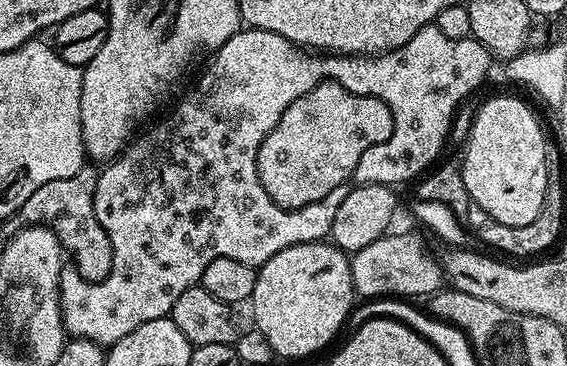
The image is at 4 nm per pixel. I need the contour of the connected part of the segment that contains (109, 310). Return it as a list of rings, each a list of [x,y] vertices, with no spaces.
[[[431,23],[425,25],[420,31],[416,31],[416,35],[412,35],[412,39],[408,39],[408,43],[404,43],[387,53],[375,53],[373,55],[323,55],[321,52],[307,51],[292,44],[288,39],[284,39],[284,35],[276,35],[272,31],[264,31],[263,29],[243,27],[239,29],[236,35],[232,35],[232,39],[228,39],[228,43],[224,43],[224,47],[220,47],[213,53],[206,63],[206,70],[199,75],[198,82],[183,95],[182,102],[163,121],[155,120],[149,126],[151,129],[147,133],[145,131],[139,132],[127,144],[126,148],[98,174],[98,182],[94,192],[94,206],[96,207],[96,219],[100,219],[100,227],[104,227],[104,231],[112,243],[112,271],[108,271],[108,275],[101,279],[87,279],[77,271],[64,271],[60,275],[58,290],[60,291],[60,303],[62,304],[62,322],[71,338],[83,337],[89,341],[96,341],[103,347],[109,347],[115,345],[120,339],[124,339],[124,335],[136,331],[136,327],[140,327],[140,323],[152,323],[152,319],[170,316],[172,303],[176,303],[176,299],[180,299],[180,295],[184,295],[184,291],[188,291],[188,287],[201,282],[204,267],[208,267],[208,263],[212,263],[212,259],[227,257],[257,267],[263,265],[268,259],[272,259],[272,255],[276,255],[276,251],[284,251],[284,247],[292,247],[300,243],[312,243],[313,241],[326,241],[329,238],[332,219],[336,219],[336,210],[340,207],[340,203],[344,203],[344,199],[348,199],[350,194],[351,186],[349,184],[336,187],[336,191],[324,195],[324,199],[320,199],[316,203],[308,203],[308,207],[282,209],[276,203],[272,203],[268,191],[264,191],[264,187],[260,183],[260,177],[257,175],[257,152],[261,143],[276,127],[280,117],[284,115],[284,111],[288,110],[288,105],[295,102],[298,96],[308,94],[308,91],[312,91],[322,81],[332,80],[352,93],[370,94],[383,100],[392,113],[394,126],[392,127],[391,138],[384,143],[380,143],[379,146],[370,147],[360,157],[352,181],[354,185],[399,187],[398,185],[412,180],[413,177],[416,177],[415,179],[421,178],[439,160],[439,158],[437,159],[438,152],[441,151],[442,144],[445,143],[446,136],[450,133],[450,124],[454,121],[454,112],[457,111],[458,104],[465,97],[472,96],[481,87],[482,80],[485,79],[486,72],[489,71],[490,64],[492,64],[492,58],[488,50],[473,37],[448,39],[448,35],[444,35],[439,31],[437,24]]]

